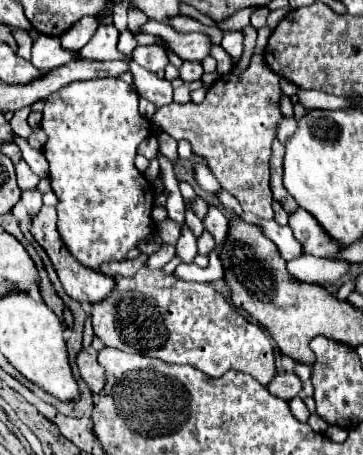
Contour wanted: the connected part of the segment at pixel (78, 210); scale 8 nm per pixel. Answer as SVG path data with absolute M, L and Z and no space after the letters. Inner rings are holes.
M120 78L70 82L46 98L42 130L48 142L42 148L50 164L50 184L58 196L58 232L70 254L84 266L100 270L106 262L124 262L126 254L156 232L152 220L154 190L134 166L138 144L152 134L152 124L138 112L138 94Z

